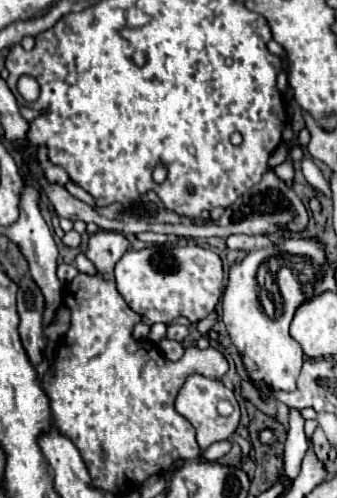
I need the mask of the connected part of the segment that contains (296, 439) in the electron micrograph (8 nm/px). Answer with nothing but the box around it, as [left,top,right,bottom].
[283,409,307,479]

